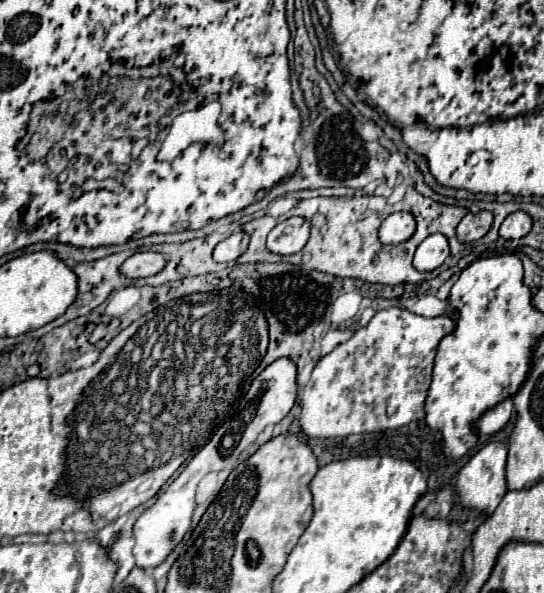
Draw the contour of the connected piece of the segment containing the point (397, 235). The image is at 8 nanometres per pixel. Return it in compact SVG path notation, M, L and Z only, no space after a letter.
M391 213L379 227L379 241L383 245L397 245L415 233L415 219L411 213Z

